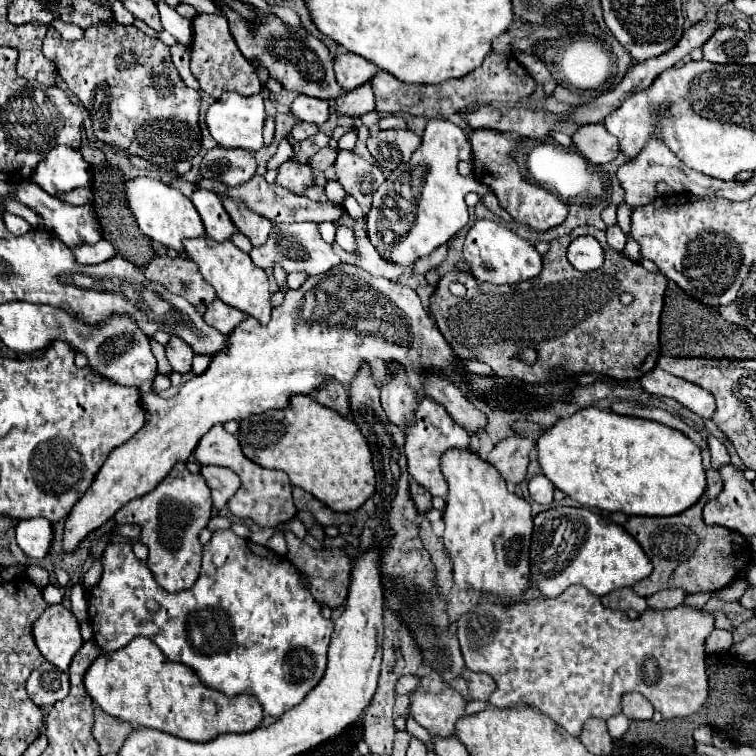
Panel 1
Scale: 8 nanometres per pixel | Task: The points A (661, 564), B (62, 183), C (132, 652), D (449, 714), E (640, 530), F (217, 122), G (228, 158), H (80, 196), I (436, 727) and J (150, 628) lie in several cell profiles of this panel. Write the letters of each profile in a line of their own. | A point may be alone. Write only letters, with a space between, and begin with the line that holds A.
A E
B
C
D I
F
G
H
J

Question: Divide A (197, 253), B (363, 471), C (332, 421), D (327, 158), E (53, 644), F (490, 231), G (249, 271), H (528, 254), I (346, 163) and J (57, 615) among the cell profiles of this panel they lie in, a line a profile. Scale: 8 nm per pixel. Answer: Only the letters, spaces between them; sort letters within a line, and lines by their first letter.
A G
B C
D
E J
F H
I

